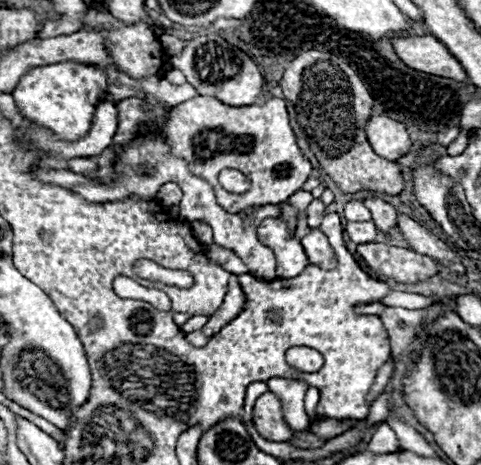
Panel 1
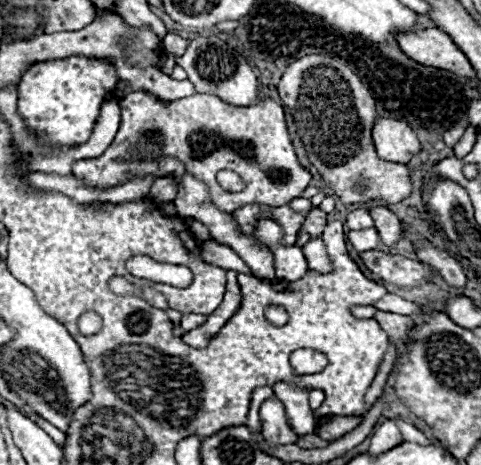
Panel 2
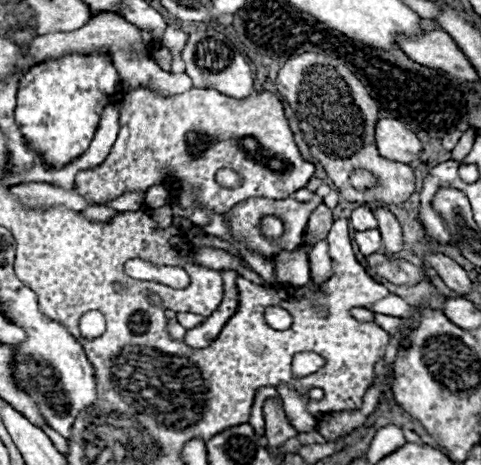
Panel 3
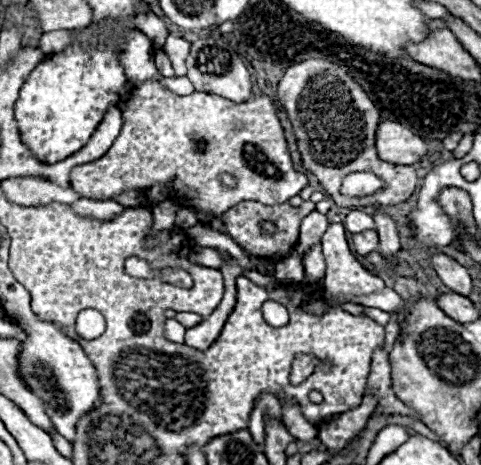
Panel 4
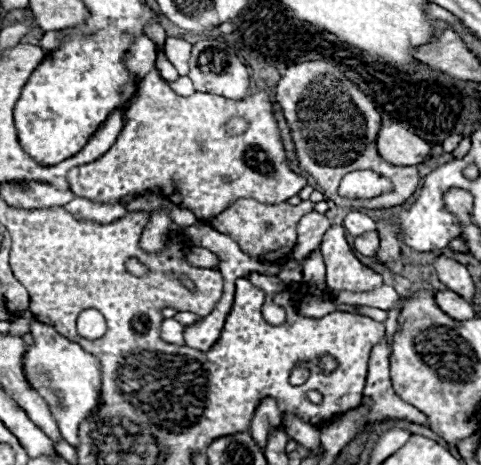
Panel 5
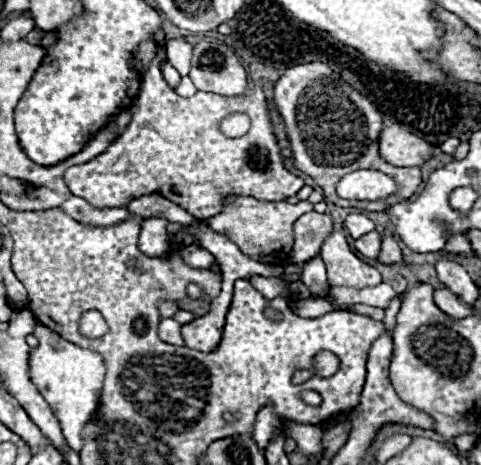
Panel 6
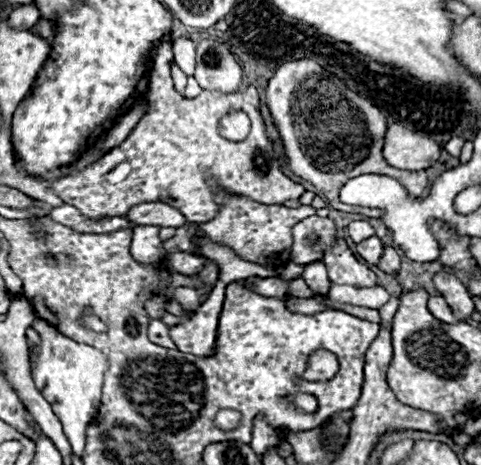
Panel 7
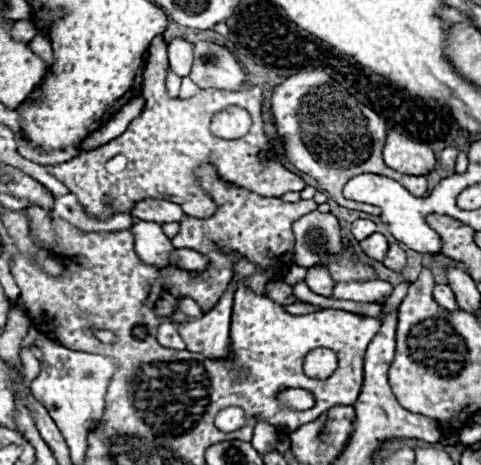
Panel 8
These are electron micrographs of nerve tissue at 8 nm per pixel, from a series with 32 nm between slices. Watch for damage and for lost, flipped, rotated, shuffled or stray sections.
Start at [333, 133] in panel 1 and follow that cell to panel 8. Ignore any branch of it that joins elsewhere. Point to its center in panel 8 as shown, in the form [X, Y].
[329, 134]

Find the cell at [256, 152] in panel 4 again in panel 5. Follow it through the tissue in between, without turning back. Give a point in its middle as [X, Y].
[181, 144]

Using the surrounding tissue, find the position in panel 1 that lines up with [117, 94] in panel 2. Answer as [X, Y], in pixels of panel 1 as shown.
[114, 96]

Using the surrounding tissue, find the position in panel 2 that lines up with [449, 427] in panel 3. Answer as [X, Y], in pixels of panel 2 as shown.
[449, 421]

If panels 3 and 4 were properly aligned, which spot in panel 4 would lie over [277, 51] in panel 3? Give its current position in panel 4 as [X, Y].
[280, 56]

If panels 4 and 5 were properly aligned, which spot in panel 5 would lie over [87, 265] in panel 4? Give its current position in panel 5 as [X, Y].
[87, 265]

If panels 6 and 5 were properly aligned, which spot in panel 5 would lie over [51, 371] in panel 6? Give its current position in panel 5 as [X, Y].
[51, 371]

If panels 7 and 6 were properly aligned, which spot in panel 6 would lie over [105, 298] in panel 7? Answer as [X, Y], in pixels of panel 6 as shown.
[112, 300]

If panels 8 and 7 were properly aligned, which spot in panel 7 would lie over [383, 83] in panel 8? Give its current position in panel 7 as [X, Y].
[385, 75]

